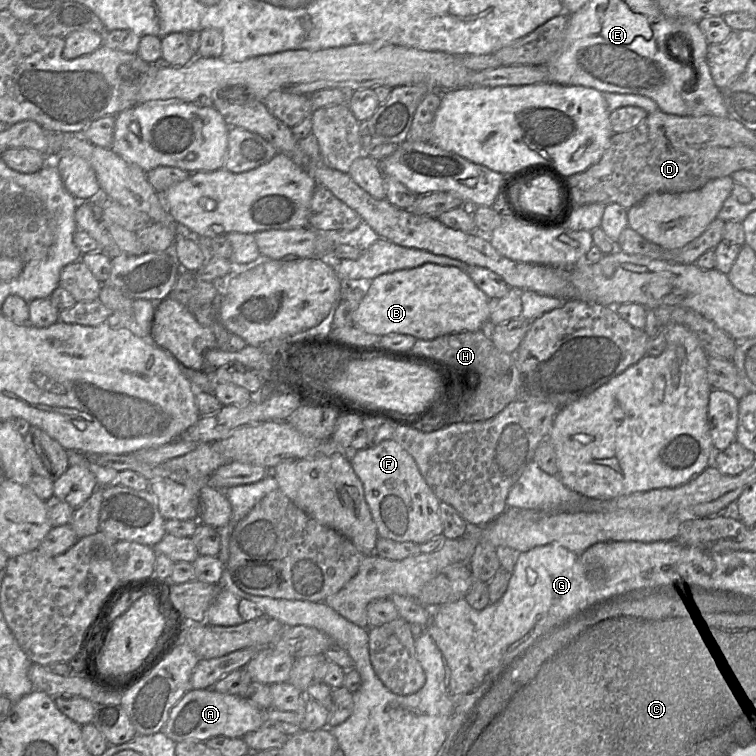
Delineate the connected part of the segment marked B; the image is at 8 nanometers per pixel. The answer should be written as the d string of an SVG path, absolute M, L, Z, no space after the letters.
M426 263L421 266L384 273L366 283L366 292L352 316L352 326L378 336L406 334L420 340L489 327L490 299L469 275L453 266Z

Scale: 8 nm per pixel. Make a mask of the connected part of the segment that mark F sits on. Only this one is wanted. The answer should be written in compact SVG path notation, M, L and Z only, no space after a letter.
M393 439L352 452L350 464L363 485L378 537L422 544L443 533L440 500L421 475L413 457Z

